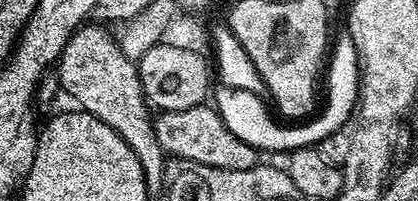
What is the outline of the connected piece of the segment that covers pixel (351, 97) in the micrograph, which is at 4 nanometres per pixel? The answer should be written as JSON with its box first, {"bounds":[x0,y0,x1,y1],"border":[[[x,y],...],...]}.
{"bounds":[214,30,360,153],"border":[[[346,30],[340,32],[340,36],[333,41],[326,71],[324,74],[324,89],[326,88],[326,106],[310,119],[301,124],[288,124],[288,127],[278,124],[268,112],[263,97],[256,93],[243,91],[241,89],[230,88],[229,86],[219,85],[214,92],[214,105],[222,116],[230,132],[234,136],[243,140],[246,144],[264,152],[289,153],[306,146],[315,146],[325,139],[326,136],[343,129],[353,117],[357,104],[359,103],[360,93],[360,60],[357,56],[357,49],[354,48],[353,38]]]}

